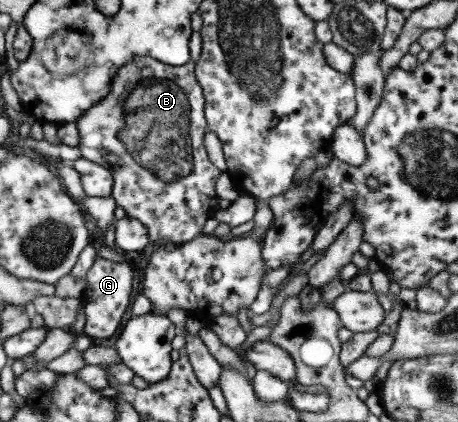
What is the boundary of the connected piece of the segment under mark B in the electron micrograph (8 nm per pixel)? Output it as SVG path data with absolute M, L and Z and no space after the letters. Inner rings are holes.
M134 56L127 64L122 64L117 68L116 73L111 78L110 91L96 105L86 110L76 121L75 128L78 134L77 147L80 150L80 156L108 168L112 176L111 198L114 203L125 214L133 219L139 220L147 228L148 240L150 242L172 242L172 244L184 244L192 240L196 234L201 234L202 226L208 218L213 218L214 213L218 210L219 198L215 195L214 186L221 173L208 160L207 154L202 146L202 136L205 134L207 125L203 116L203 95L202 88L196 81L193 69L194 63L189 60L186 64L172 67L168 64L162 64L150 58L150 56Z

